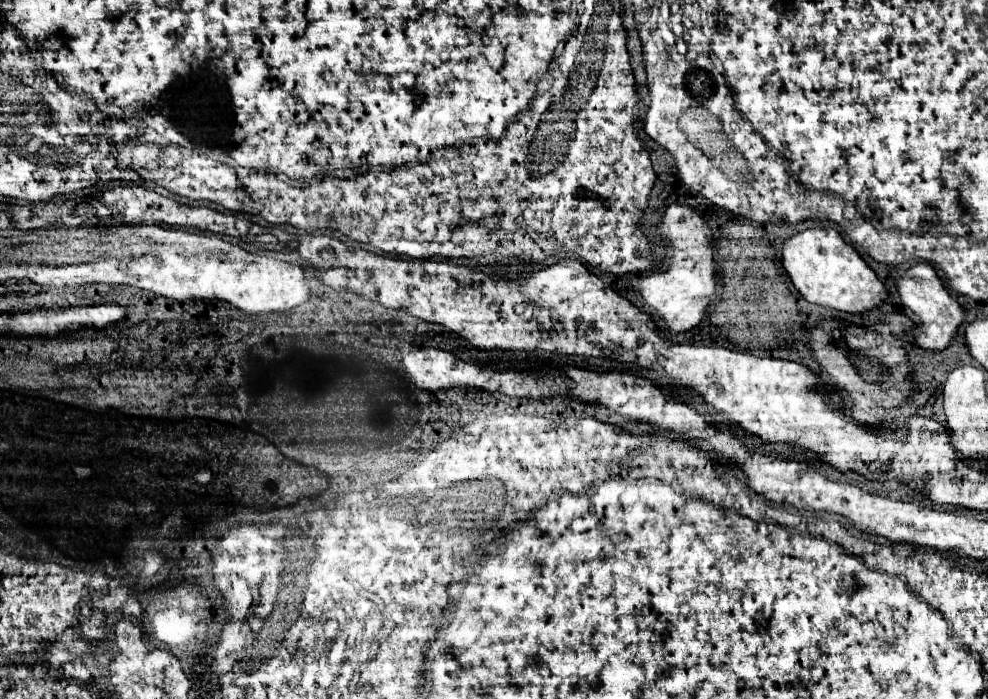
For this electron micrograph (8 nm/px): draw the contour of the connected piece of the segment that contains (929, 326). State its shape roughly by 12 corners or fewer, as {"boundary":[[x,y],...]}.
{"boundary":[[930,264],[898,282],[902,304],[920,318],[916,344],[944,350],[966,310]]}

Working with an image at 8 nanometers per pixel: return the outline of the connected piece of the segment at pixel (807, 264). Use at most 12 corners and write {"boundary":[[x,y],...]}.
{"boundary":[[832,228],[784,242],[782,264],[812,304],[862,316],[888,290]]}

